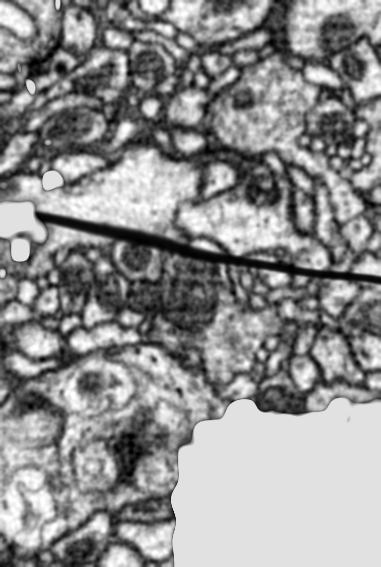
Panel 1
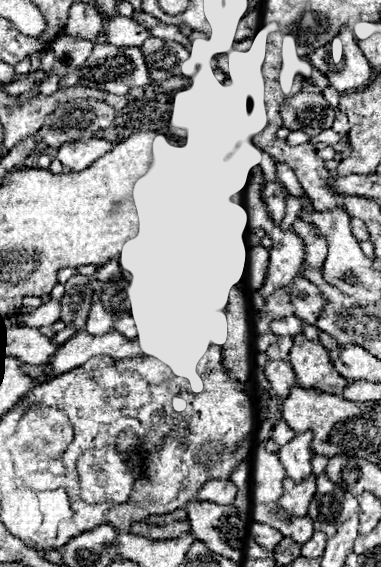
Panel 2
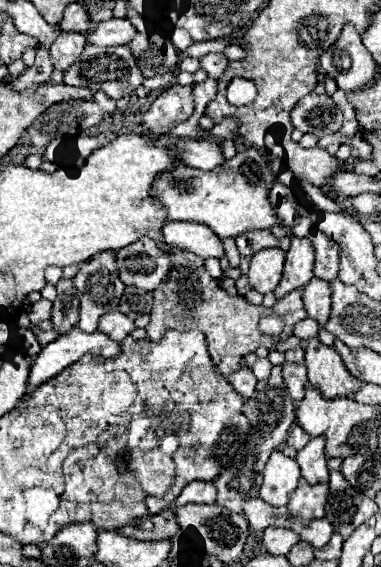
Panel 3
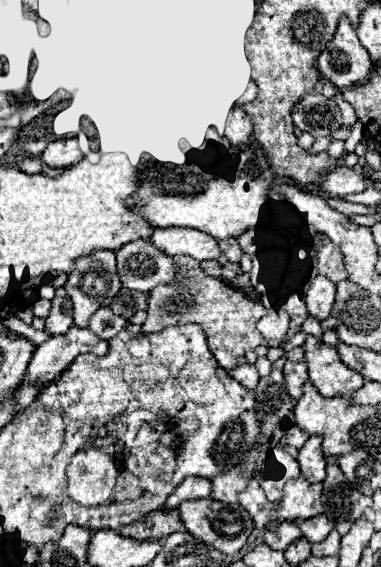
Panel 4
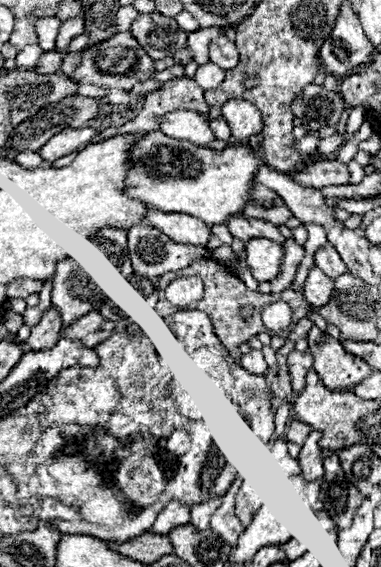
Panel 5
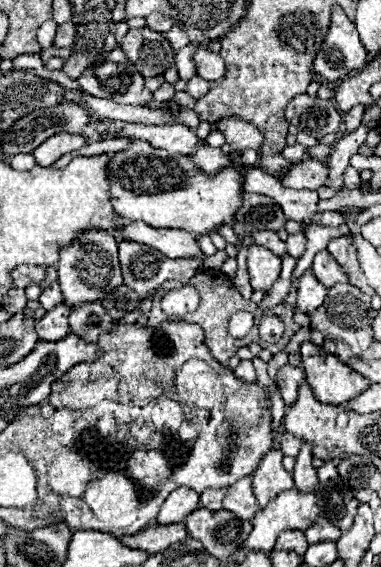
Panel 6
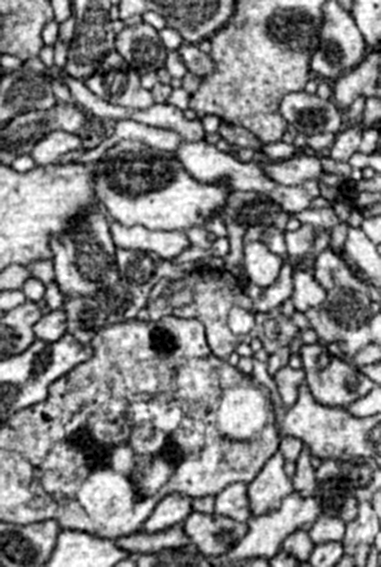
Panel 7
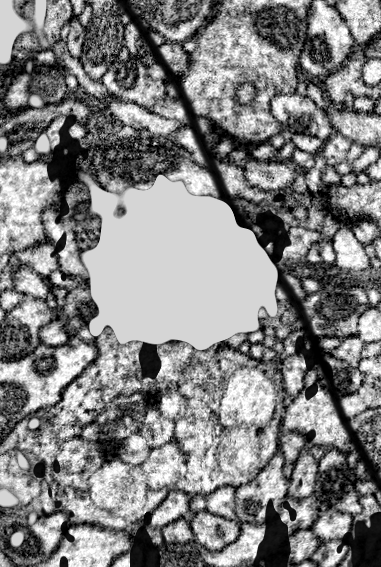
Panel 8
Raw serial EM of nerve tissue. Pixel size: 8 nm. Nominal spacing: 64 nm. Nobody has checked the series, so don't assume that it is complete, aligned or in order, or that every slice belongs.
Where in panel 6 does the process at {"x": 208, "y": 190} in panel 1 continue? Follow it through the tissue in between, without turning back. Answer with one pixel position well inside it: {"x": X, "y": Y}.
{"x": 174, "y": 138}

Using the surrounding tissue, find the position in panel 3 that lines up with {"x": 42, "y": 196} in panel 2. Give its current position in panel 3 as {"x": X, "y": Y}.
{"x": 33, "y": 195}

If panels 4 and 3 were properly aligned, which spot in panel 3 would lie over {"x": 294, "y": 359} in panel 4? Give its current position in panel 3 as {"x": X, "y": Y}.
{"x": 293, "y": 361}

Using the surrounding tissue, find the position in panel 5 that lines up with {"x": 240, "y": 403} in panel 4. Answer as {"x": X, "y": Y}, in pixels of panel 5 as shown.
{"x": 248, "y": 394}

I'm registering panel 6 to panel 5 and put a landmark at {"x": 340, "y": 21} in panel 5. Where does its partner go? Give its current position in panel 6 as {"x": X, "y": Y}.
{"x": 337, "y": 31}

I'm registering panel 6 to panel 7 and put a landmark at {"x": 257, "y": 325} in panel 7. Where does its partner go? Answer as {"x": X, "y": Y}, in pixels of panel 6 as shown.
{"x": 256, "y": 327}

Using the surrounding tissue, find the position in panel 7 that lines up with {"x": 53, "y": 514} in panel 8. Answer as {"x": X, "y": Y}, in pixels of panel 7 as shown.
{"x": 39, "y": 518}

